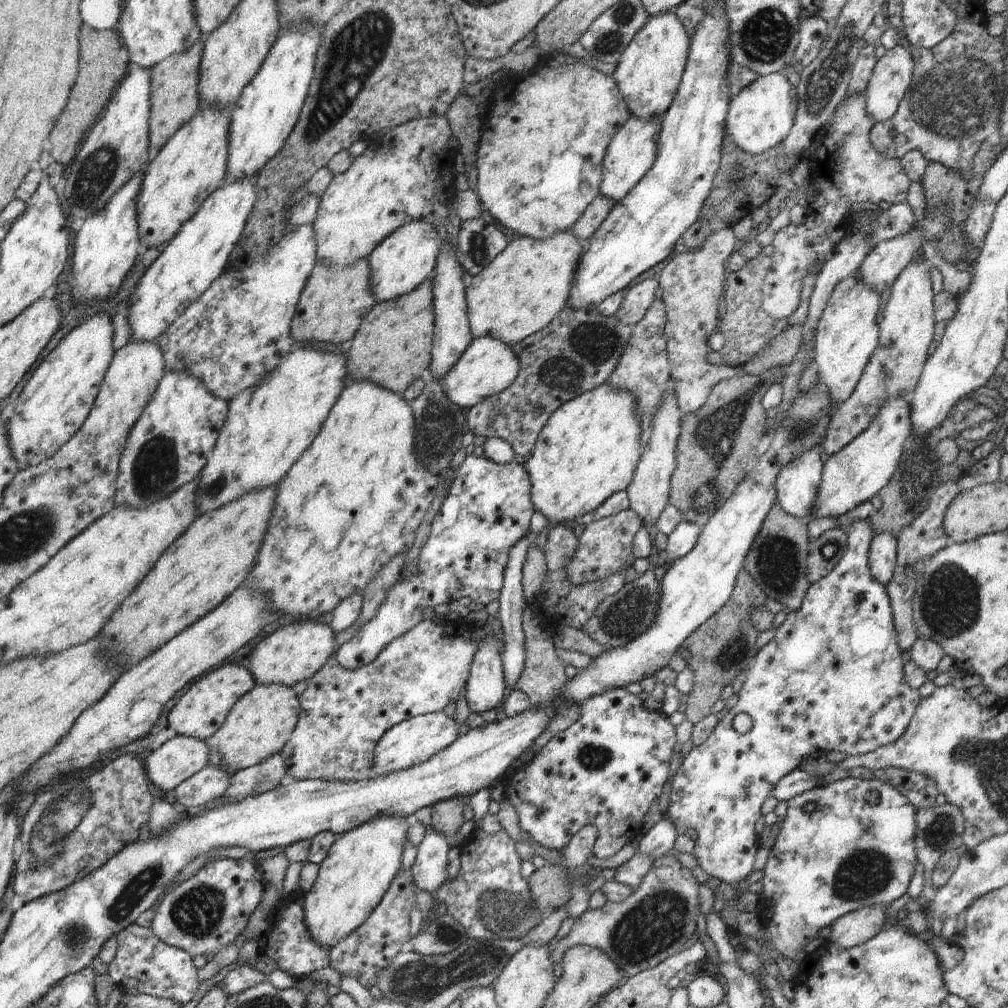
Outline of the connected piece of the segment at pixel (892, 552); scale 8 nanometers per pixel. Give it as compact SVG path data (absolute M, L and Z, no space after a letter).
M890 533L874 535L868 553L870 574L886 586L892 580L896 561L897 539Z

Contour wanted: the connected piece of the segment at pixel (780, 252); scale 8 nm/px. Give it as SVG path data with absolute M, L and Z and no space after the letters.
M854 93L851 95L845 96L845 99L841 101L841 103L835 108L833 115L829 119L828 122L825 122L825 125L820 128L820 132L814 137L813 144L814 144L814 152L806 160L809 169L811 170L811 182L815 187L815 200L812 200L811 203L806 205L806 217L807 219L801 225L794 226L794 225L787 225L783 229L780 229L777 234L774 236L774 241L771 244L775 251L772 255L773 261L770 270L767 272L767 275L764 279L764 286L762 287L763 292L763 309L775 319L785 319L789 316L794 314L794 311L799 307L800 296L801 292L803 291L803 280L811 274L813 270L813 265L817 265L820 267L818 270L818 274L823 267L823 264L831 258L831 256L836 252L836 247L838 246L839 242L847 235L852 232L852 229L855 227L855 222L852 219L852 216L849 214L849 209L852 208L852 204L856 204L858 202L866 202L866 201L873 201L878 202L881 200L885 200L890 202L890 204L895 203L904 203L906 201L906 196L908 192L908 187L911 184L911 180L908 178L904 167L901 165L900 159L893 159L887 156L884 156L882 153L879 153L872 145L869 139L869 132L872 130L872 127L875 125L875 120L869 115L869 112L866 108L865 103L865 96L862 93Z

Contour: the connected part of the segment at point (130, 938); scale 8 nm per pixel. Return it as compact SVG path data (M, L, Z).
M135 922L115 935L117 951L108 965L108 974L114 986L122 990L138 990L142 995L152 995L188 1004L200 990L201 980L194 965L193 956L181 948L168 946L150 927L141 927Z

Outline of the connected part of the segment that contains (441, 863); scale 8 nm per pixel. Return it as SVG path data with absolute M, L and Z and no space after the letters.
M428 829L425 838L417 846L415 864L411 875L416 884L427 893L437 890L448 880L448 855L450 846L444 835Z

